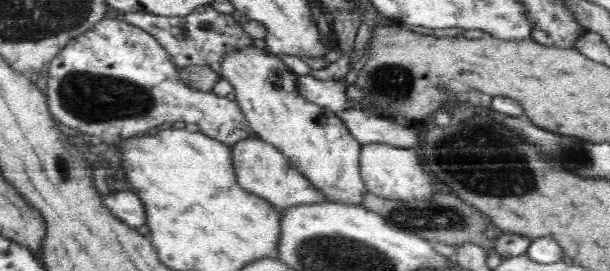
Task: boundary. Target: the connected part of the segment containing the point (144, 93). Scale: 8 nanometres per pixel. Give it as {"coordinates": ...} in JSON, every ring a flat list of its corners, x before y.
{"coordinates":[[109,16,104,19,100,19,96,24,93,24,88,31,82,32,80,35,76,35,70,39,68,43,66,43,53,57,52,61,50,61,46,83,48,90,48,103,49,107,52,107,52,109,50,109,51,114,56,115,56,119,69,128,72,127,72,129,76,129,81,133,87,133,88,135,96,135,98,139,107,145,120,145,120,143,123,143,126,139,131,139,132,137,136,137,138,134,143,134,148,131,148,129,152,129,164,123,175,123,180,121,185,122,186,124,196,124,199,130,208,135,208,137,220,140,225,144,234,145,239,141,253,136,248,121,246,120,246,116,236,100,228,100,226,96,216,96,212,91,200,91,198,88,192,88,179,78,179,71,180,67,174,62,174,58,172,58,170,52,162,46,155,36,150,35,147,31,144,31,143,28,136,27,128,22,119,20,116,17]]}

